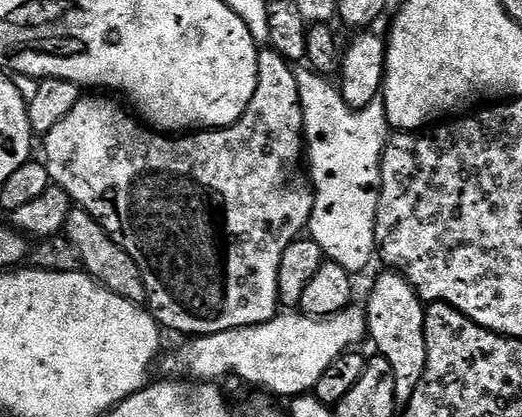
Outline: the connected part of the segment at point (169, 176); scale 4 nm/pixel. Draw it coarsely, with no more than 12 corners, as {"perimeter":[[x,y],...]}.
{"perimeter":[[295,69],[226,128],[86,94],[44,163],[187,337],[279,315],[309,229]]}

